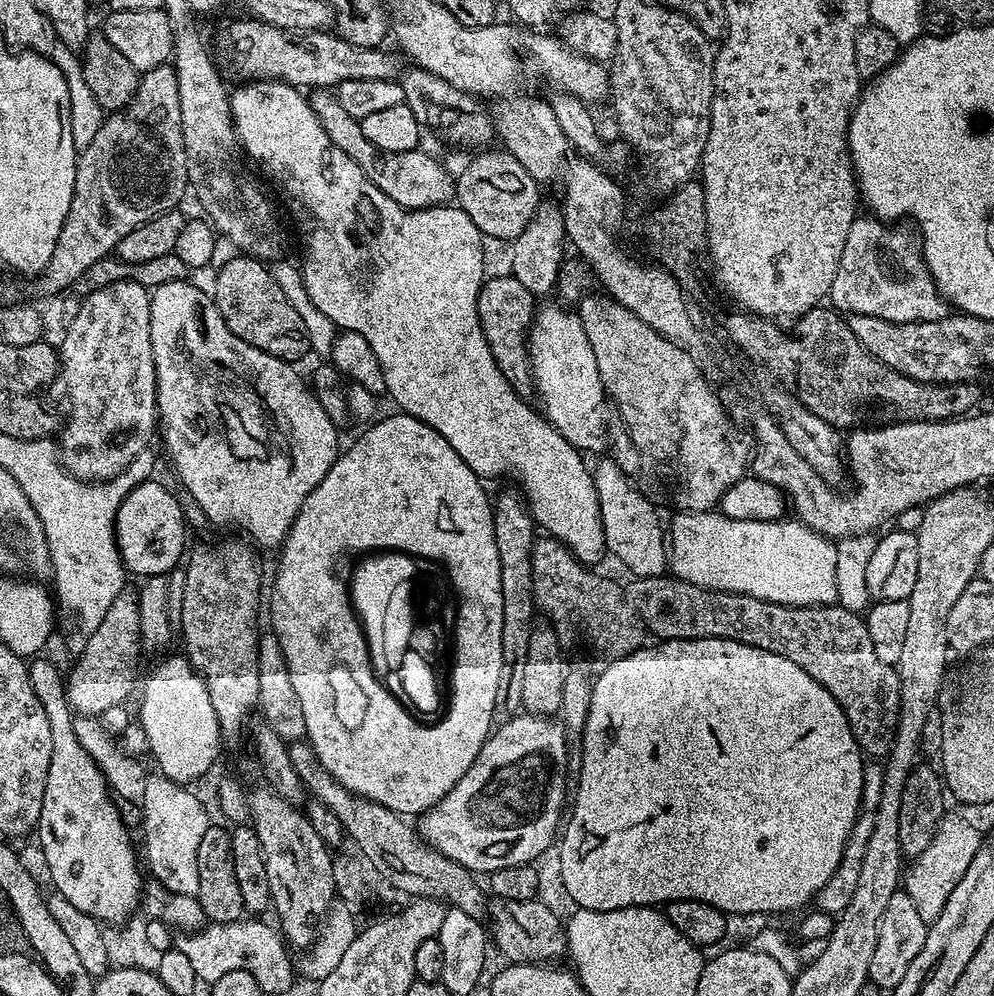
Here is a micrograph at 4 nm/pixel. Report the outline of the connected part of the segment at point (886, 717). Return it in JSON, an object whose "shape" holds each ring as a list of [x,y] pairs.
{"shape":[[[551,538],[537,539],[532,546],[532,590],[533,598],[536,600],[537,609],[541,613],[544,612],[549,621],[557,629],[577,628],[582,635],[588,639],[588,644],[600,656],[605,656],[605,661],[611,662],[618,658],[626,658],[632,652],[636,652],[645,647],[646,641],[651,638],[653,641],[662,640],[697,640],[698,638],[722,638],[723,640],[733,640],[734,642],[742,642],[746,646],[754,646],[758,650],[770,650],[770,654],[782,654],[782,658],[790,658],[790,662],[794,662],[794,666],[802,666],[802,670],[806,670],[806,674],[810,674],[810,678],[814,678],[814,682],[818,682],[826,690],[830,690],[830,694],[838,702],[838,706],[842,706],[842,710],[848,719],[850,730],[854,734],[854,738],[858,742],[861,753],[865,757],[880,756],[887,757],[889,750],[894,746],[894,738],[896,737],[896,727],[898,726],[898,714],[900,713],[900,673],[893,665],[882,662],[882,658],[878,658],[878,653],[874,650],[874,645],[870,643],[870,630],[863,615],[851,612],[845,608],[841,608],[839,604],[811,604],[810,606],[794,606],[793,604],[779,604],[778,602],[766,602],[762,598],[754,598],[750,594],[742,594],[741,592],[715,592],[709,588],[702,586],[694,586],[685,580],[677,580],[671,574],[662,576],[641,576],[639,578],[629,579],[629,584],[619,584],[616,580],[611,580],[608,576],[599,576],[596,570],[585,566],[564,547],[558,540]]]}

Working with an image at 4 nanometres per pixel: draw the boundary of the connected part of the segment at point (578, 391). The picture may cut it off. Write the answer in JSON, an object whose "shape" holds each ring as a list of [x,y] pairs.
{"shape":[[[548,304],[537,311],[528,330],[528,361],[532,364],[532,382],[535,395],[540,395],[539,407],[548,422],[581,453],[600,452],[609,447],[610,428],[606,423],[606,397],[602,378],[598,374],[598,362],[594,362],[594,350],[590,350],[590,338],[582,330],[582,322],[575,311],[567,312],[556,304]]]}

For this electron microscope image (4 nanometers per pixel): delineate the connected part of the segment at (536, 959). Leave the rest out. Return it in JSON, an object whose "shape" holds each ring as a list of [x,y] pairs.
{"shape":[[[540,898],[522,902],[502,900],[491,905],[490,936],[494,941],[495,951],[497,948],[505,956],[505,961],[513,964],[548,964],[559,961],[556,959],[560,955],[562,957],[565,955],[568,947],[565,925],[542,901]]]}

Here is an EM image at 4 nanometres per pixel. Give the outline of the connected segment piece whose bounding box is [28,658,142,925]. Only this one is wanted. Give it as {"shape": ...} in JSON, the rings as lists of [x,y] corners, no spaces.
{"shape":[[[44,658],[33,659],[31,663],[28,664],[28,677],[30,678],[30,686],[34,686],[36,697],[38,697],[44,704],[46,718],[50,718],[52,734],[50,770],[46,774],[46,794],[42,794],[42,814],[40,815],[40,823],[38,825],[38,833],[40,832],[40,848],[44,851],[44,864],[48,867],[48,876],[52,879],[53,886],[56,887],[53,889],[55,889],[59,895],[64,896],[66,902],[70,902],[73,906],[78,906],[78,910],[89,912],[91,916],[96,917],[97,921],[103,922],[105,925],[123,925],[124,922],[137,911],[138,905],[142,900],[140,864],[136,861],[136,848],[132,845],[132,836],[128,833],[127,826],[120,821],[120,812],[116,809],[117,801],[114,799],[113,793],[109,789],[108,779],[104,777],[104,772],[94,762],[94,758],[90,754],[86,754],[86,750],[82,750],[82,742],[78,742],[78,738],[74,734],[74,730],[72,729],[73,717],[70,715],[69,709],[66,707],[65,673],[63,671],[60,673],[50,661],[40,659]]]}

